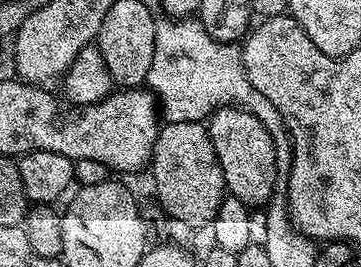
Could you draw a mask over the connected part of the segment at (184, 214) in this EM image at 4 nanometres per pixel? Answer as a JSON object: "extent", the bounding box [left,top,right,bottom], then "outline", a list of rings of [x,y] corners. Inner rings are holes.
{"extent":[149,122,226,226],"outline":[[[166,122],[159,129],[149,169],[154,170],[156,201],[171,218],[192,226],[210,224],[216,208],[220,208],[226,185],[216,160],[216,148],[212,148],[210,131],[203,123]]]}

